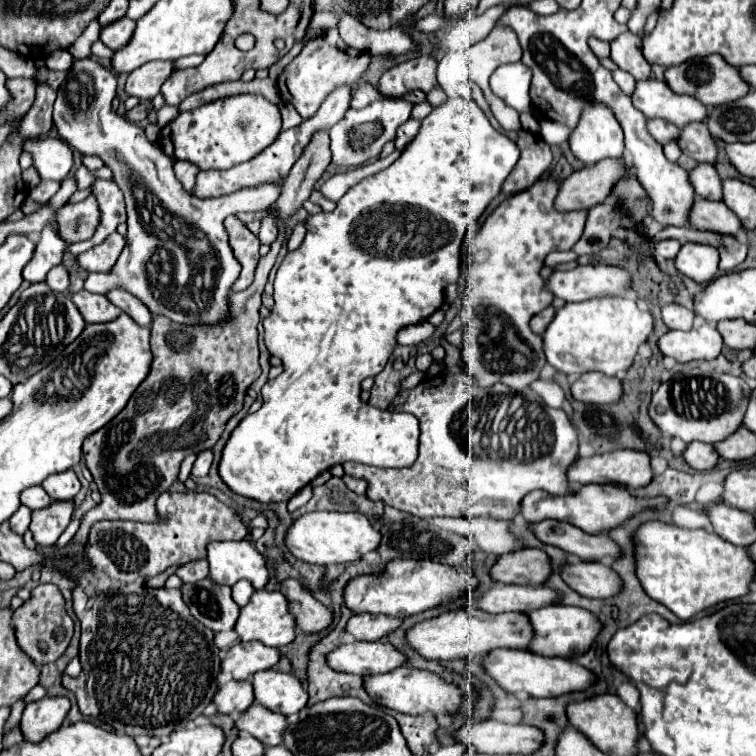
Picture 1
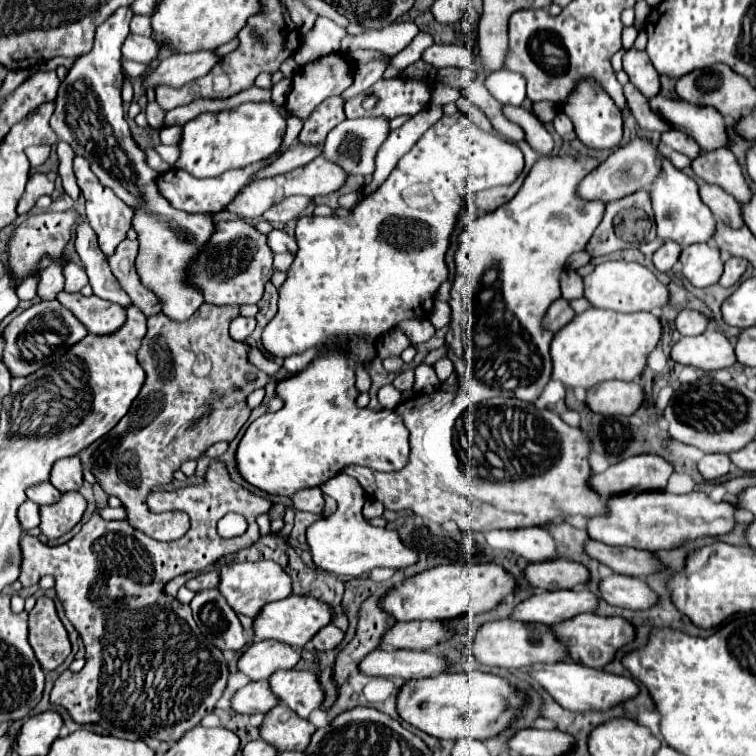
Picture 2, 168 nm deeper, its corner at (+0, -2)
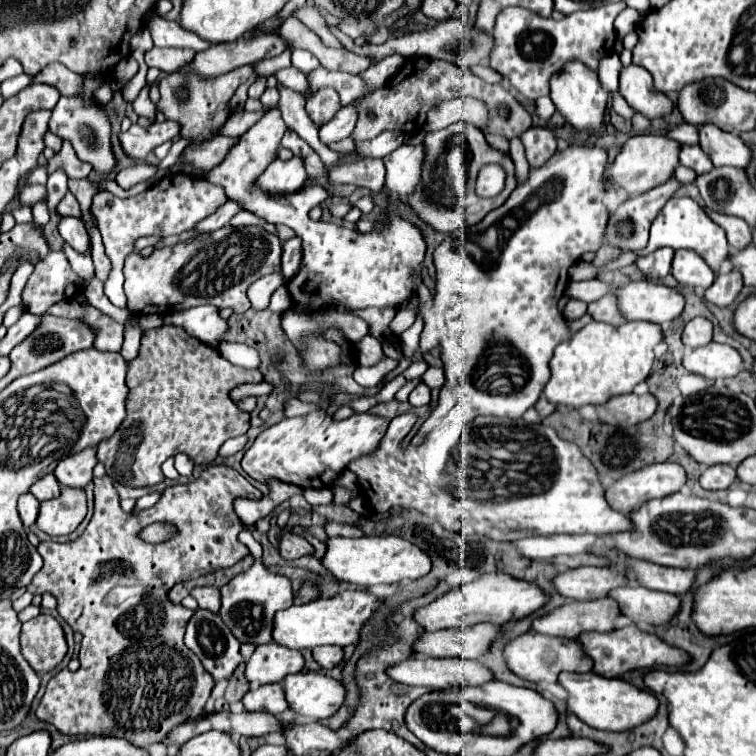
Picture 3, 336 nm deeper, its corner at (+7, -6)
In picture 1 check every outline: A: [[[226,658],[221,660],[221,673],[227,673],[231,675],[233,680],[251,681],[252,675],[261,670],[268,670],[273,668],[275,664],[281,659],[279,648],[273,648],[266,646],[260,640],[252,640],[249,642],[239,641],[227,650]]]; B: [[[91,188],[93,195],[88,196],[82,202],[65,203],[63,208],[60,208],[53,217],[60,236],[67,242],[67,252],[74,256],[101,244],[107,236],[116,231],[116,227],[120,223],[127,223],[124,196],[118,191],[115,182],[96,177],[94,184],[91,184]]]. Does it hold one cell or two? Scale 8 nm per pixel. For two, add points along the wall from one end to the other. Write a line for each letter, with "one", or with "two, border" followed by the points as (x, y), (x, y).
A: one
B: two, border (93, 194), (100, 212), (99, 223), (95, 232), (89, 239), (73, 241), (67, 244)

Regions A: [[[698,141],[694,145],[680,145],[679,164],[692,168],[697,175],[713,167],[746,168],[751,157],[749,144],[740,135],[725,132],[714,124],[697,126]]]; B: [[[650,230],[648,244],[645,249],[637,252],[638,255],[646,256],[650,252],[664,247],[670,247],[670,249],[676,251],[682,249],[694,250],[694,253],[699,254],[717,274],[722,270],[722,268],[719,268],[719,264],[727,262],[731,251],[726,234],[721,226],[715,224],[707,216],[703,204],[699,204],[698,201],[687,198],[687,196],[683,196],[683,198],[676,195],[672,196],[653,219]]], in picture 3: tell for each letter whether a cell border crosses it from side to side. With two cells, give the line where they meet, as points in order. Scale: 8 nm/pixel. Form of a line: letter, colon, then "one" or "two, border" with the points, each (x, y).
A: two, border (696, 142), (706, 154), (713, 166)
B: one

